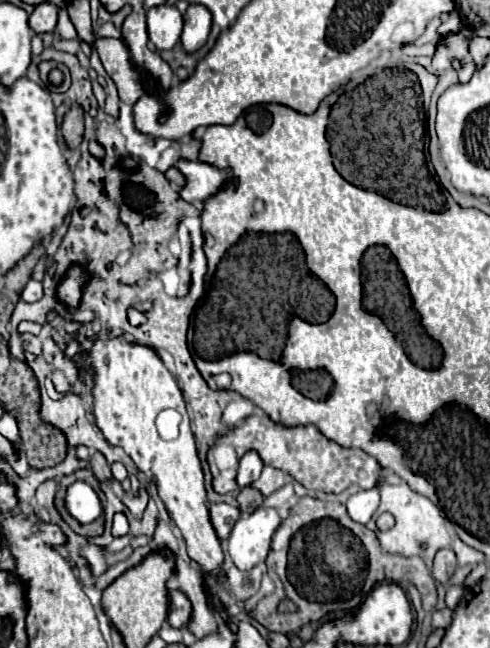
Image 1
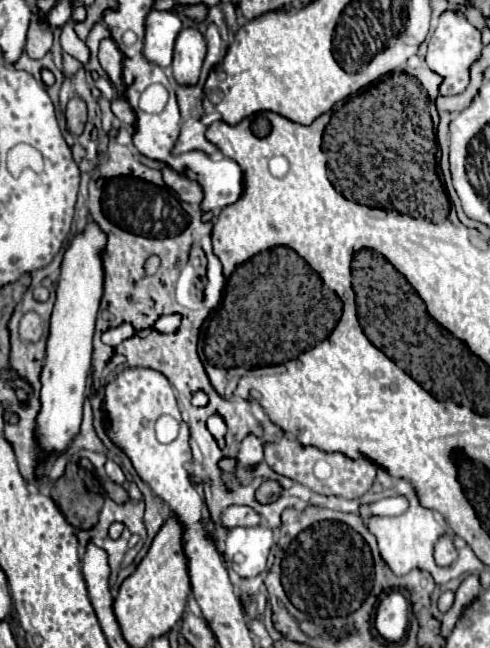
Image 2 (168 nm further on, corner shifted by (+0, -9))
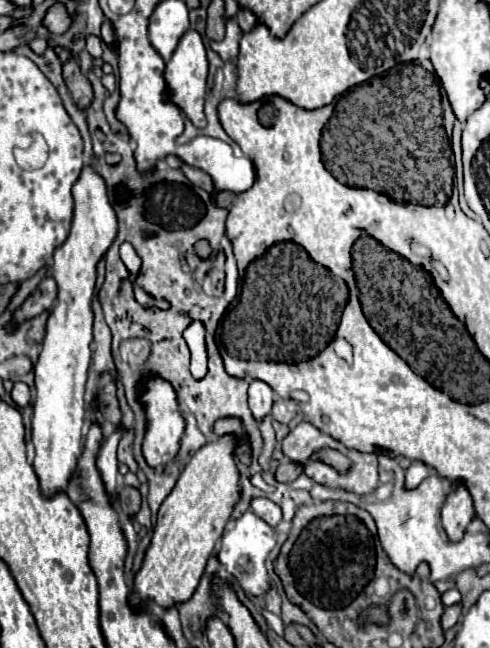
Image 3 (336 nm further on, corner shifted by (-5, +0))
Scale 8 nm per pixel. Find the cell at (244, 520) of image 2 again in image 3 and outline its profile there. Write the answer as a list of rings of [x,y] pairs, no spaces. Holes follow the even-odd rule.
[[[252,499],[252,511],[262,517],[270,527],[276,527],[282,521],[280,507],[268,499]]]

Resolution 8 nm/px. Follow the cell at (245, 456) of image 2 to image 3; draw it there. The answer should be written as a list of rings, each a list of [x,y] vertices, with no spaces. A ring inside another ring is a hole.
[[[254,379],[250,383],[250,389],[248,389],[248,403],[250,403],[250,409],[252,409],[254,417],[258,421],[262,421],[262,417],[266,417],[270,413],[272,403],[274,403],[274,391],[272,391],[272,387],[266,385],[260,379]]]

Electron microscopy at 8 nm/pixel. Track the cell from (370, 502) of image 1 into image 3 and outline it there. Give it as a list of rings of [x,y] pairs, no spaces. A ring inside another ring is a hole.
[[[412,461],[412,465],[406,471],[406,487],[412,489],[416,485],[420,485],[420,481],[430,473],[430,467],[420,463],[420,461]]]

